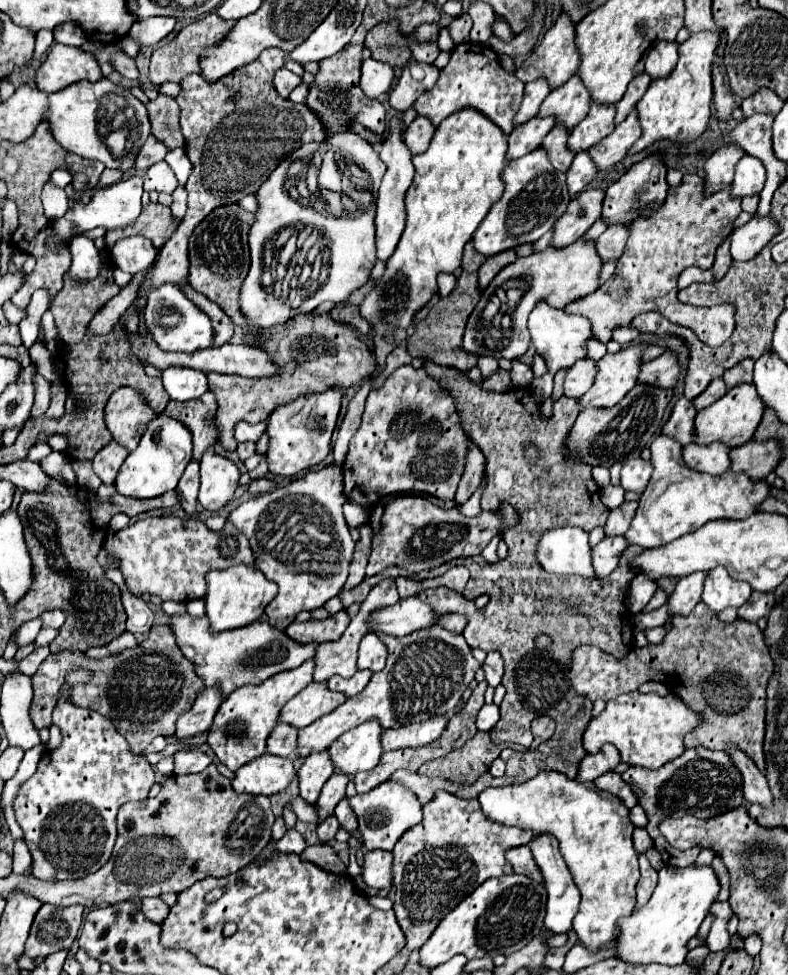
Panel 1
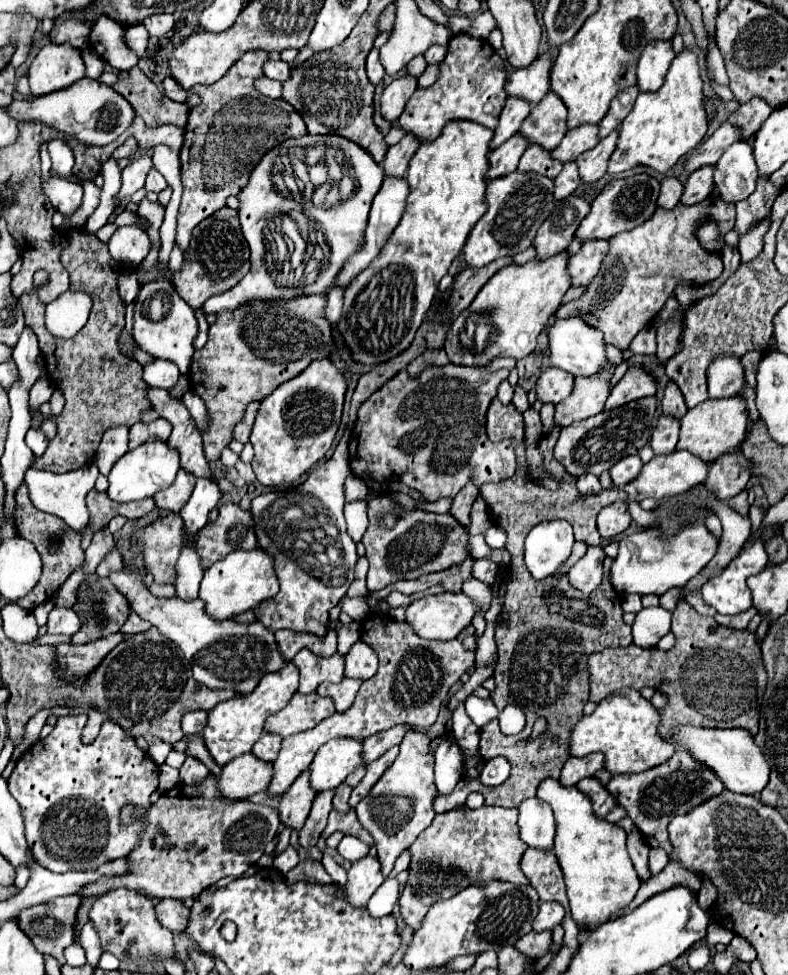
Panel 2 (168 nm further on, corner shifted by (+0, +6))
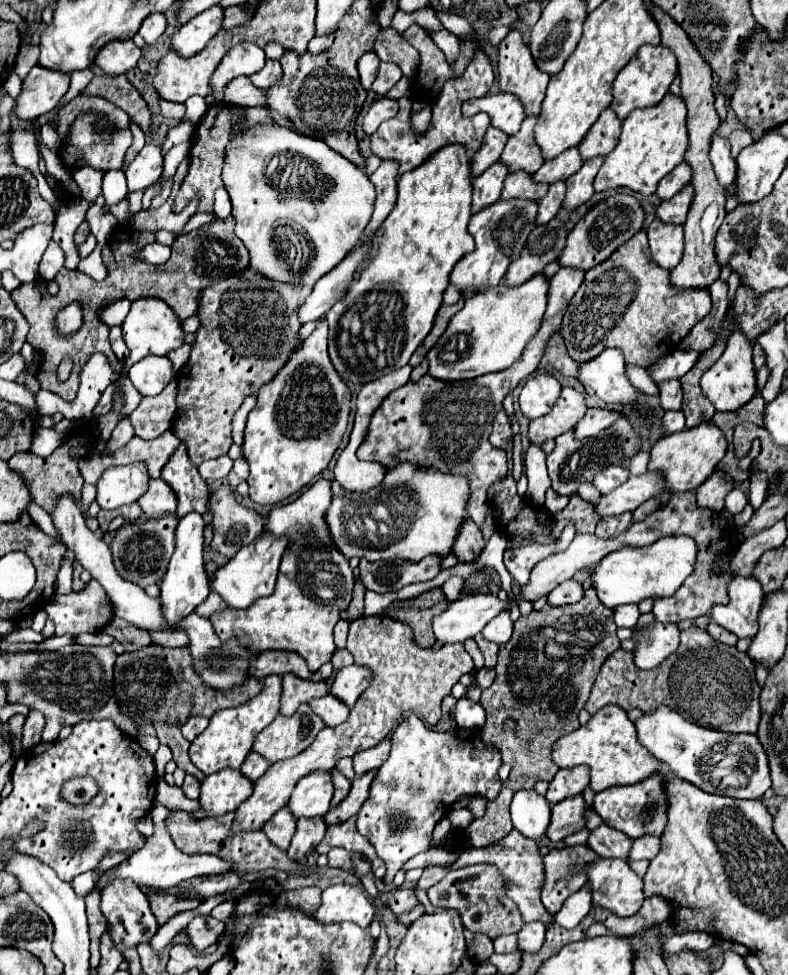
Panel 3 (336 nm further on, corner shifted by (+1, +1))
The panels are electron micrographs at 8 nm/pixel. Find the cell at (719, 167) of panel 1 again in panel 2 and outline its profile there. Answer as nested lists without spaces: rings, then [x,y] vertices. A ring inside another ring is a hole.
[[[699,168],[699,172],[693,172],[687,182],[683,184],[683,194],[681,194],[681,204],[699,204],[711,196],[713,190],[713,172],[715,168]]]

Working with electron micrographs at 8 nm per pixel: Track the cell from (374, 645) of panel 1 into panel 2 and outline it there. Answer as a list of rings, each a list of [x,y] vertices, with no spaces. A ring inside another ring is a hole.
[[[361,640],[345,656],[345,676],[355,680],[369,680],[377,672],[377,656]]]

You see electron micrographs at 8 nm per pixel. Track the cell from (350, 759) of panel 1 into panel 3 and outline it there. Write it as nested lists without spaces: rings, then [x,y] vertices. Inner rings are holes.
[[[308,773],[298,781],[288,807],[292,809],[294,817],[318,817],[326,815],[334,793],[334,783],[330,781],[330,773]]]

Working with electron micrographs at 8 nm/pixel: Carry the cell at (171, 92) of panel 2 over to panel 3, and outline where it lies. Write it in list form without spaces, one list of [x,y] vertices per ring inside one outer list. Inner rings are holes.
[[[160,99],[160,107],[162,107],[162,115],[164,117],[176,119],[176,121],[184,119],[184,113],[186,113],[186,105],[184,103],[172,103],[172,101],[166,101],[166,99]]]

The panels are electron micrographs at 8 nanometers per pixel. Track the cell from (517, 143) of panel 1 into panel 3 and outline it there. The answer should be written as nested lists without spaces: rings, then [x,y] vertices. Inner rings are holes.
[[[496,161],[490,165],[482,175],[474,179],[474,193],[472,193],[472,213],[492,205],[498,201],[500,191],[502,191],[502,181],[506,179],[508,169],[502,165],[502,161]]]

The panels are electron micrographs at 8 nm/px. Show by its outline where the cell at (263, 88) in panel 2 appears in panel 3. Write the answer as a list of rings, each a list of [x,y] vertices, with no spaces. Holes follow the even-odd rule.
[[[240,75],[240,77],[234,77],[226,85],[224,101],[234,103],[234,105],[246,105],[246,107],[266,105],[266,91],[252,85],[252,81],[246,75]]]

